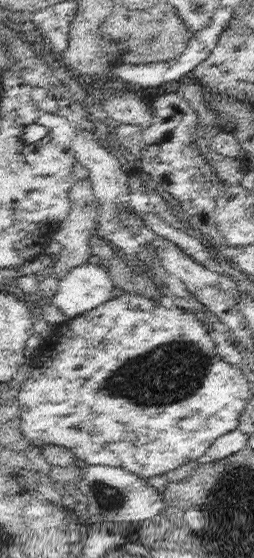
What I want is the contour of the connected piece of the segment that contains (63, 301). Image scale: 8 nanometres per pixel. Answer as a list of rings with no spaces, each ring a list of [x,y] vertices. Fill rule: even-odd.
[[[93,261],[72,269],[60,281],[54,302],[72,320],[105,305],[115,297],[113,293],[115,279],[111,279],[107,265]]]

